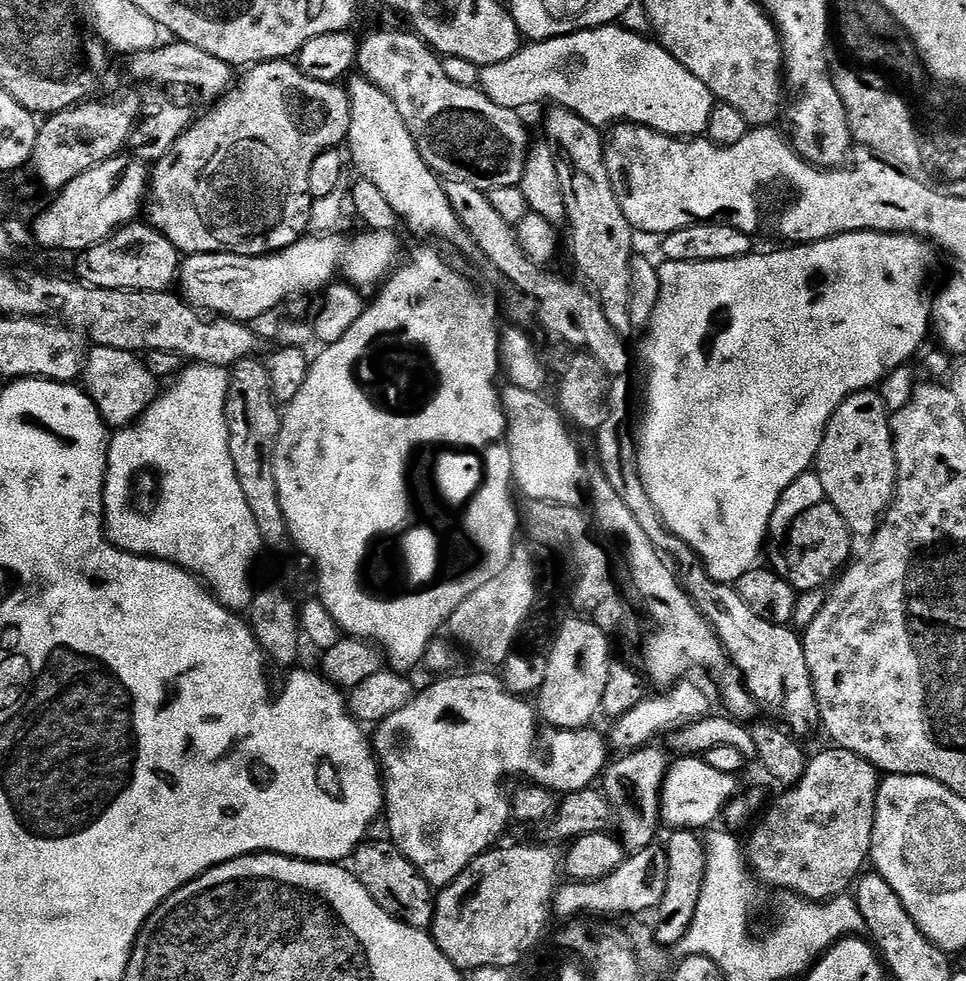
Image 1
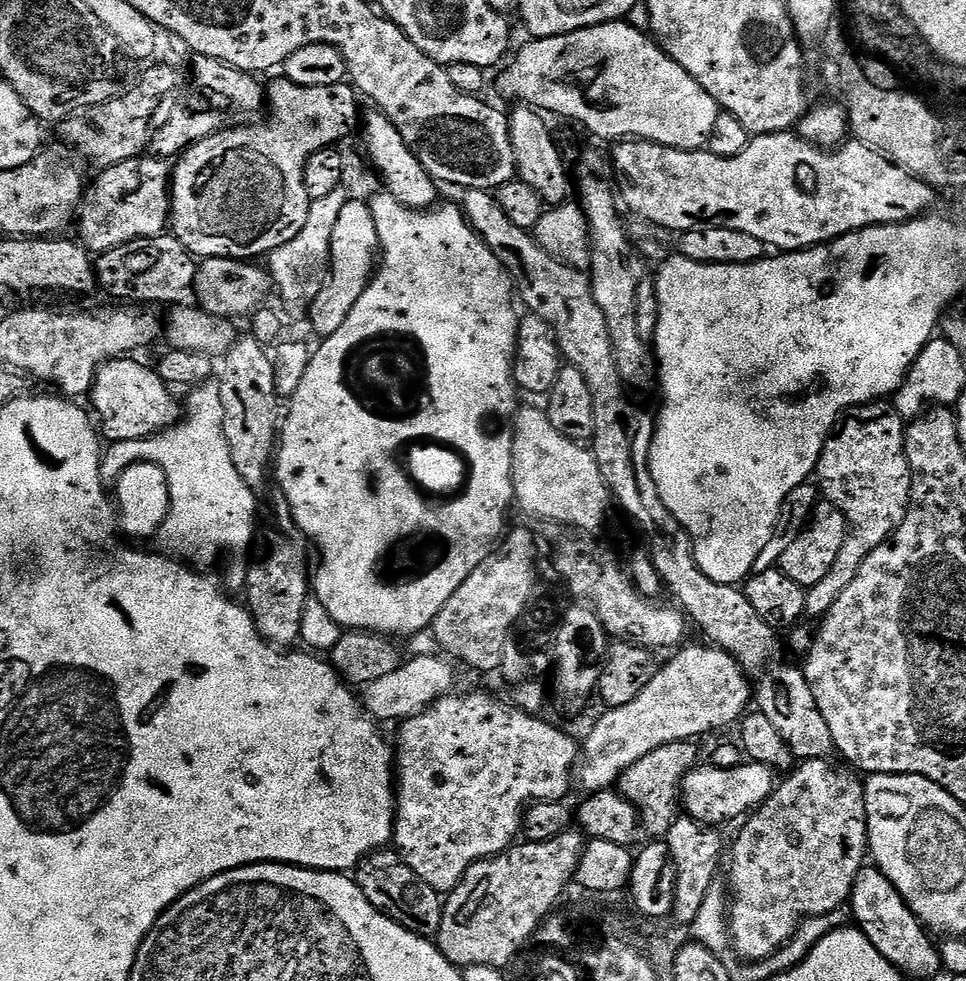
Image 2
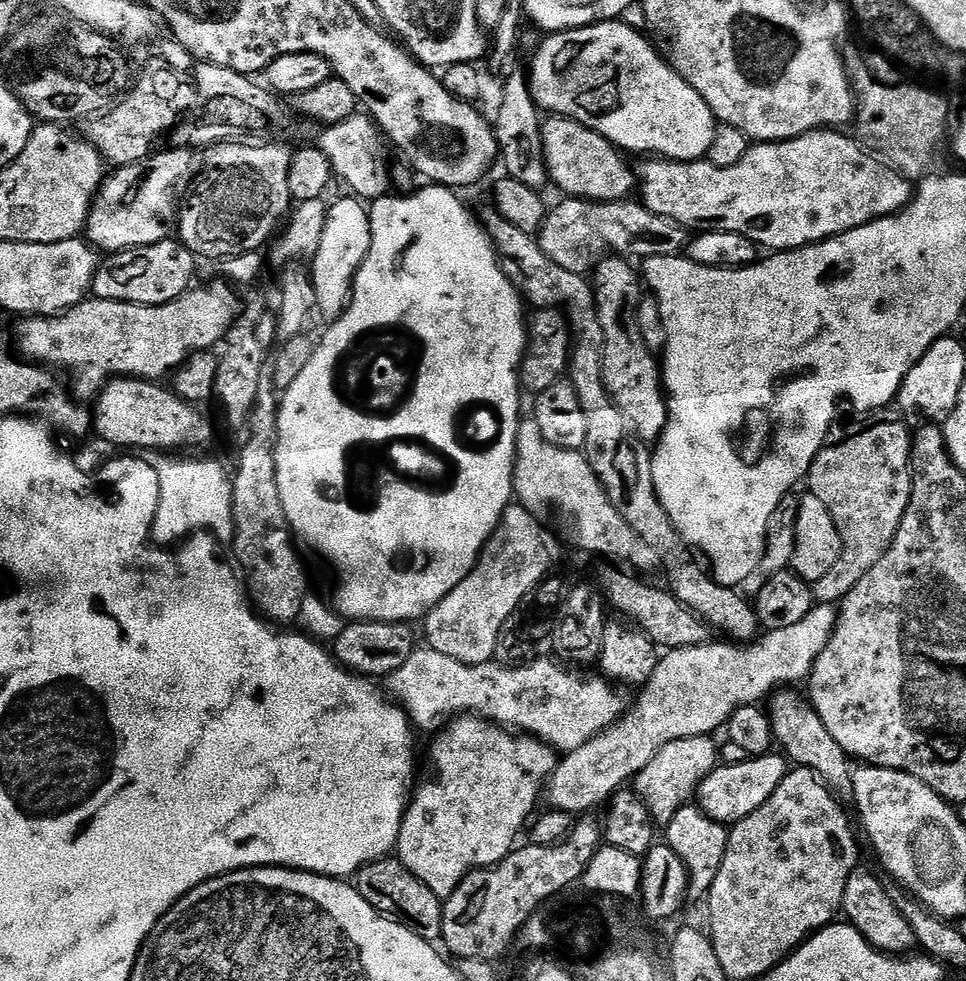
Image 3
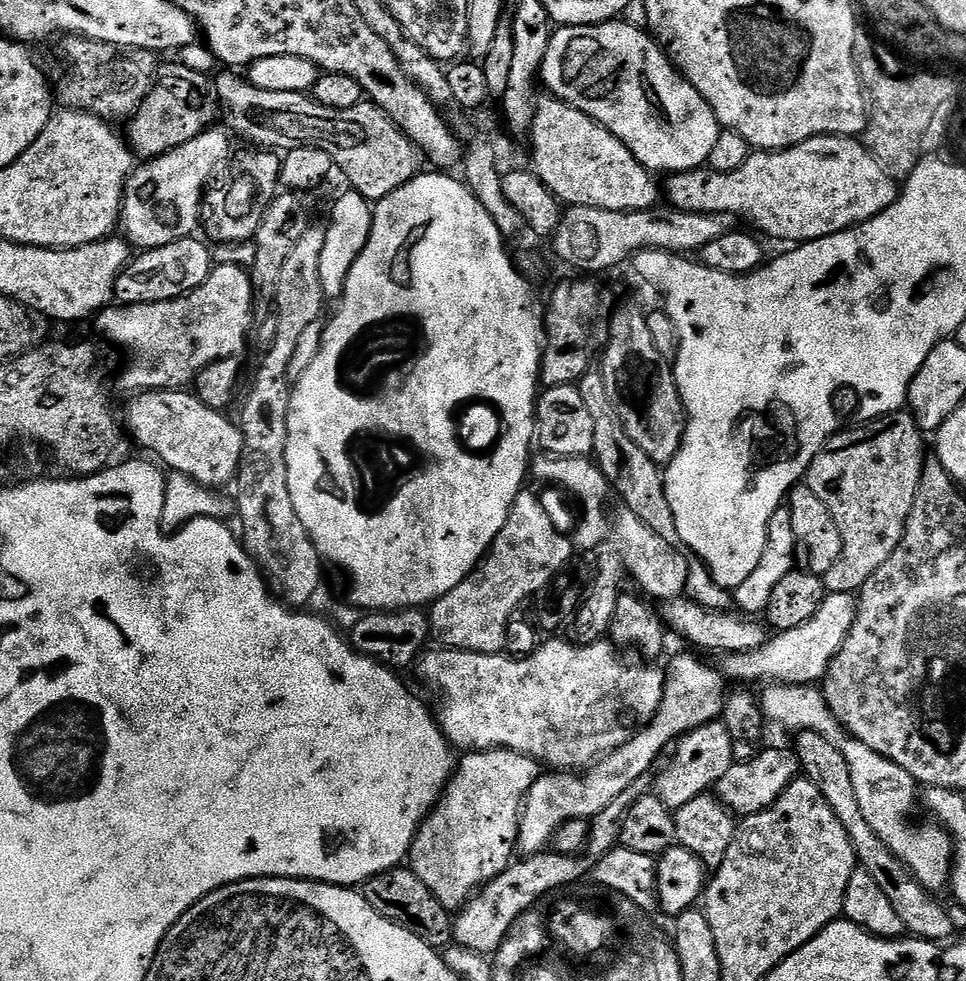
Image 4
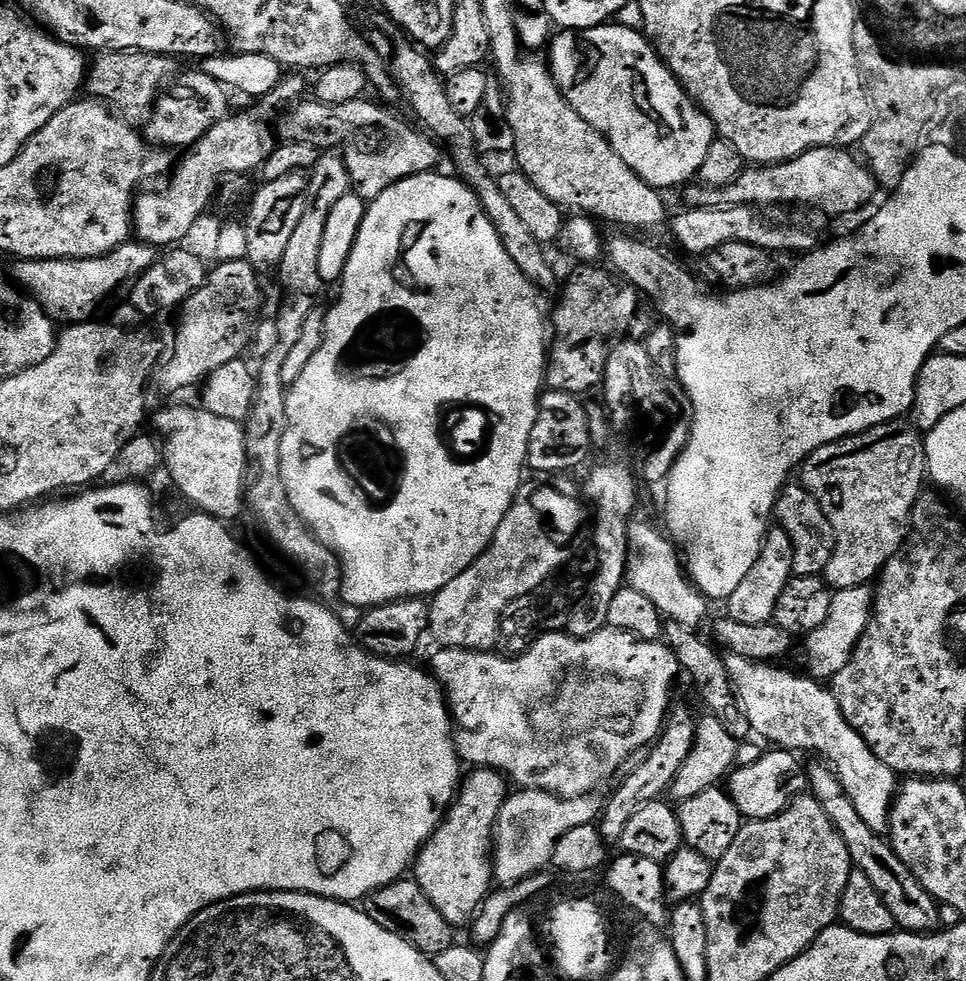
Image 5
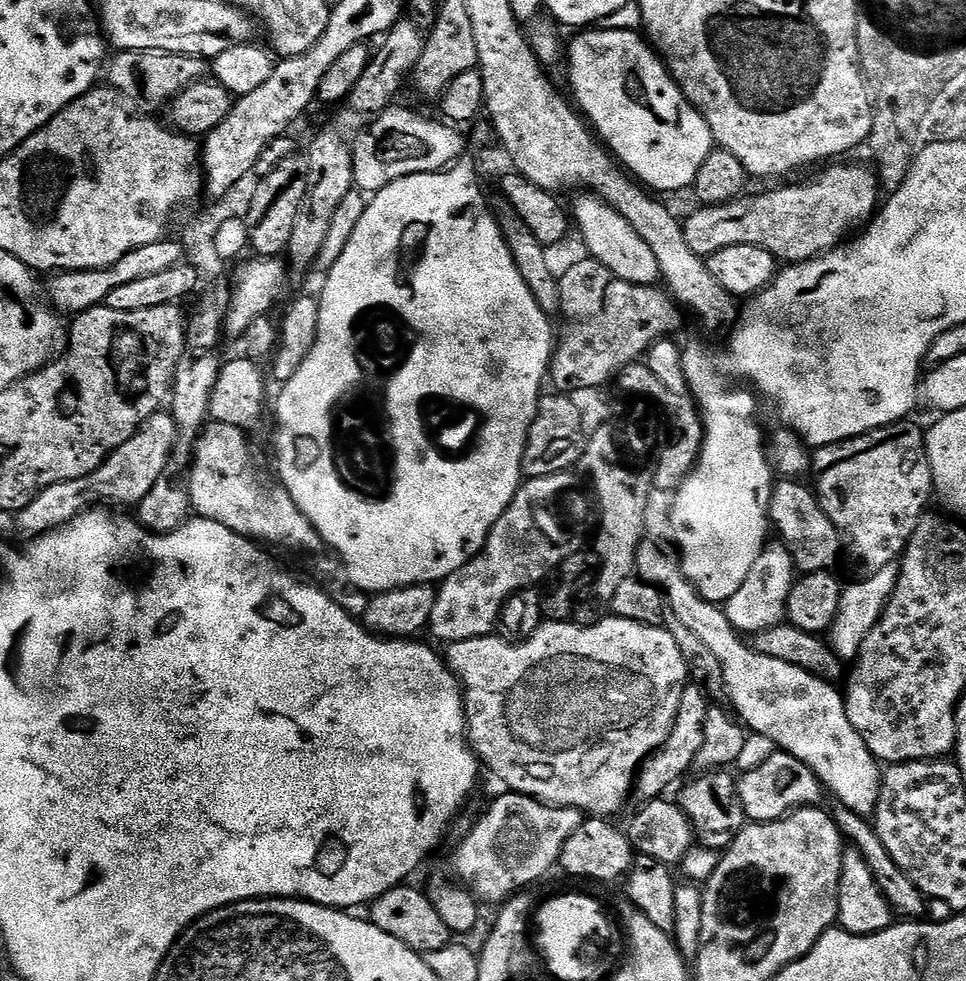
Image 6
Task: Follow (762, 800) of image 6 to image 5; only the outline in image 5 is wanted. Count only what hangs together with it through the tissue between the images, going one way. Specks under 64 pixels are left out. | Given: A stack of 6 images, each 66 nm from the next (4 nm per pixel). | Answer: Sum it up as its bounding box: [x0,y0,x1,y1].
[726,750,808,820]

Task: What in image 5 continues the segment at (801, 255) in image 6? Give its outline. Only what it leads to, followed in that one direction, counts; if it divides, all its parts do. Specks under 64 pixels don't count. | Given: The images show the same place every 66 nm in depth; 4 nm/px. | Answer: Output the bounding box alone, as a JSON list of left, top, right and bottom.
[671,204,818,258]

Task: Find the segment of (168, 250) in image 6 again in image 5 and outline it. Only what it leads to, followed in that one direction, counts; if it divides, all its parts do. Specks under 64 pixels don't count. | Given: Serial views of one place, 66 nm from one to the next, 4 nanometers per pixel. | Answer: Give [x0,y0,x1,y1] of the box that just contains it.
[10,238,158,326]

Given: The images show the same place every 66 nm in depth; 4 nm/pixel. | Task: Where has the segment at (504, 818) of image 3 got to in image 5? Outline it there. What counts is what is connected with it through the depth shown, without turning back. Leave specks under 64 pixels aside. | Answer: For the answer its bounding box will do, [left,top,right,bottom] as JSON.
[414,767,510,926]

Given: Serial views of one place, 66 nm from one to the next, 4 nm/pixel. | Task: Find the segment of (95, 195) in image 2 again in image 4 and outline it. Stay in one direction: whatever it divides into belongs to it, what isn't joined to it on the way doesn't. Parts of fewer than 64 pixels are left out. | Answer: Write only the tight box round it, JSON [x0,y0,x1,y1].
[119,126,233,249]

